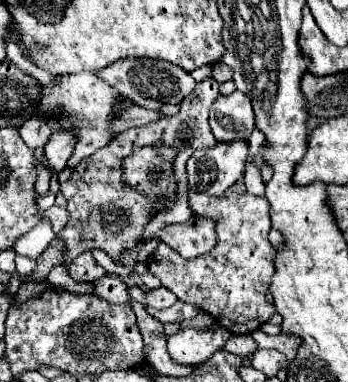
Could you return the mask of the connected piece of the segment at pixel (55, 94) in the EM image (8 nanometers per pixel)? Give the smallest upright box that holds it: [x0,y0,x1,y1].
[18,73,122,167]

